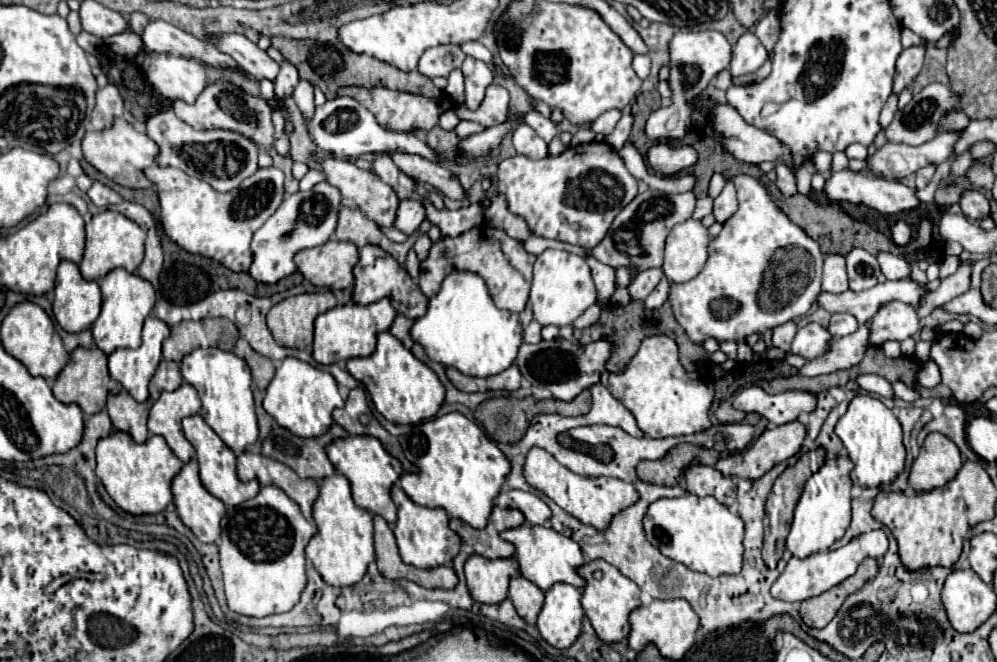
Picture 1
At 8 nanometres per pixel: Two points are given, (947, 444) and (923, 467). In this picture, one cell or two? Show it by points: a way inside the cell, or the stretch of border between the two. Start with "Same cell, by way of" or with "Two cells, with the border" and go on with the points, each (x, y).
Same cell, by way of (935, 458)

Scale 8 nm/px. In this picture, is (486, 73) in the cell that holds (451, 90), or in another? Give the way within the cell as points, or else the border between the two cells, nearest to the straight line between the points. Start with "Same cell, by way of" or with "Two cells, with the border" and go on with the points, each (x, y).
Two cells, with the border (460, 68), (464, 75), (466, 97), (466, 101), (464, 102), (464, 104)

